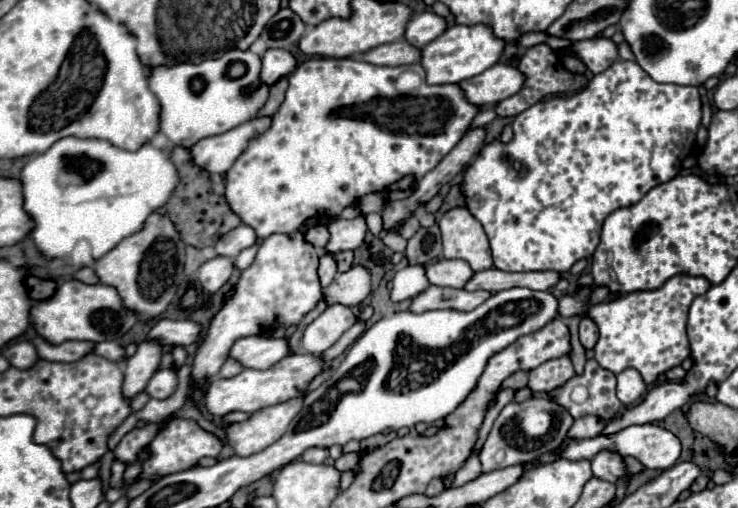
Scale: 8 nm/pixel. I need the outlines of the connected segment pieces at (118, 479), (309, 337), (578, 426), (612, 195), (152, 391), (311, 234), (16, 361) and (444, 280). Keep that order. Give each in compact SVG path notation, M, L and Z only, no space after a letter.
M113 460L113 466L111 466L111 486L113 488L123 488L123 472L125 472L125 468L127 468L127 464L125 462L121 462L121 460Z
M341 304L329 306L319 318L315 318L303 332L301 346L305 352L321 354L327 348L331 348L345 330L349 330L355 324L357 316L351 308L345 308Z
M583 416L583 418L575 420L575 422L573 422L573 426L569 428L569 432L567 432L565 440L561 442L561 446L559 446L555 452L561 452L561 448L565 448L565 444L569 444L569 440L595 438L595 436L603 430L603 426L605 426L605 424L607 424L607 422L599 420L597 416Z
M617 60L611 68L597 74L577 94L573 92L569 96L551 96L551 98L545 98L545 100L529 106L525 112L517 114L513 120L515 138L509 144L503 144L501 140L489 142L477 154L477 158L469 164L469 168L465 170L463 180L461 180L461 194L465 196L465 206L481 222L485 234L489 236L495 266L499 270L507 270L507 272L531 272L531 270L569 272L577 260L589 258L595 252L595 248L601 240L603 222L611 212L615 212L617 208L637 204L641 200L641 196L645 196L651 188L655 188L663 182L669 182L671 178L677 176L681 162L691 154L691 150L695 146L699 124L701 124L701 98L699 98L699 92L695 86L659 84L637 62L627 62L627 60Z
M161 368L151 376L151 382L147 382L145 392L151 398L163 400L163 398L171 396L175 392L175 388L177 388L177 374L171 368Z
M313 226L305 230L303 236L305 236L305 242L313 244L315 248L323 248L329 242L329 230L325 226Z
M25 340L15 342L15 344L9 344L5 350L1 350L1 354L9 360L11 366L21 368L21 370L31 368L39 360L37 348L31 342L25 342Z
M439 260L435 264L427 264L425 272L431 284L451 288L463 288L473 276L473 270L465 260Z

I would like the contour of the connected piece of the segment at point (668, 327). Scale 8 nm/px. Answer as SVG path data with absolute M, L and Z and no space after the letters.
M673 276L661 288L649 292L631 292L615 300L605 300L599 304L583 302L575 296L561 294L559 316L587 316L599 326L599 342L595 346L595 360L619 374L625 368L635 368L647 384L653 384L659 374L667 372L673 366L679 366L689 358L689 340L687 340L687 310L691 302L709 290L709 280L703 276Z

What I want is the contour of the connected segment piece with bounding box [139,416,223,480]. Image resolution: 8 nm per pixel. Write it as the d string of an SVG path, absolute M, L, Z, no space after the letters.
M169 416L167 422L163 424L163 428L153 438L153 442L147 446L149 458L141 462L139 480L157 480L167 474L189 470L189 468L197 466L197 462L203 456L219 456L221 448L223 448L223 442L215 434L203 430L195 420L183 420L183 418Z

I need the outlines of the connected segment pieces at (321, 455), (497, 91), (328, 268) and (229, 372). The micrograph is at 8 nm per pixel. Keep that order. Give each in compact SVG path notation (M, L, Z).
M309 448L309 452L301 454L303 462L313 462L313 464L321 464L329 458L329 450L327 448Z
M495 64L487 68L485 72L463 80L459 86L465 90L465 96L469 102L477 106L485 104L497 104L513 94L517 94L523 88L525 76L521 76L519 68L511 64Z
M323 254L321 260L319 260L319 282L321 282L321 286L323 288L329 286L333 282L335 274L337 274L337 264L335 264L333 256L331 254Z
M229 358L229 360L225 360L225 364L221 366L219 376L221 376L221 378L233 378L233 376L237 376L241 370L243 370L243 366L237 364L237 360Z

